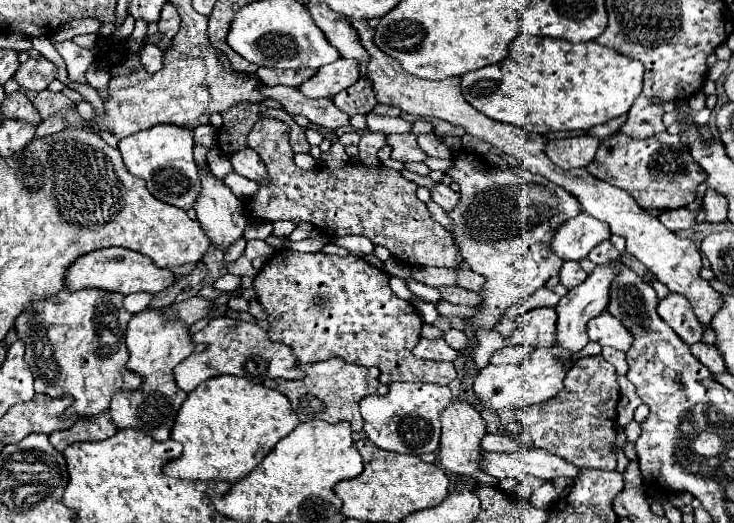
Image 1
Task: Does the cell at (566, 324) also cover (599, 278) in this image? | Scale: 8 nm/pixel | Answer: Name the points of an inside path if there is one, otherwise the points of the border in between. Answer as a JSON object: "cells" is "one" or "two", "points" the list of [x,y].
{"cells":"one","points":[[564,323]]}

